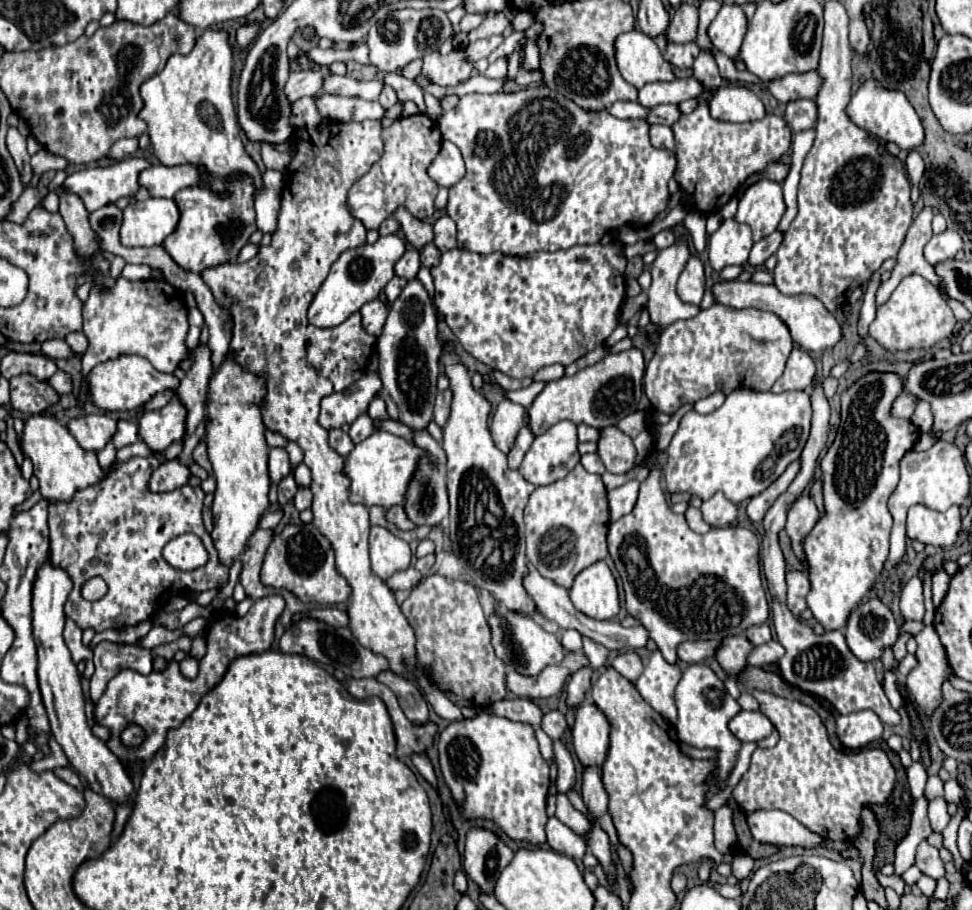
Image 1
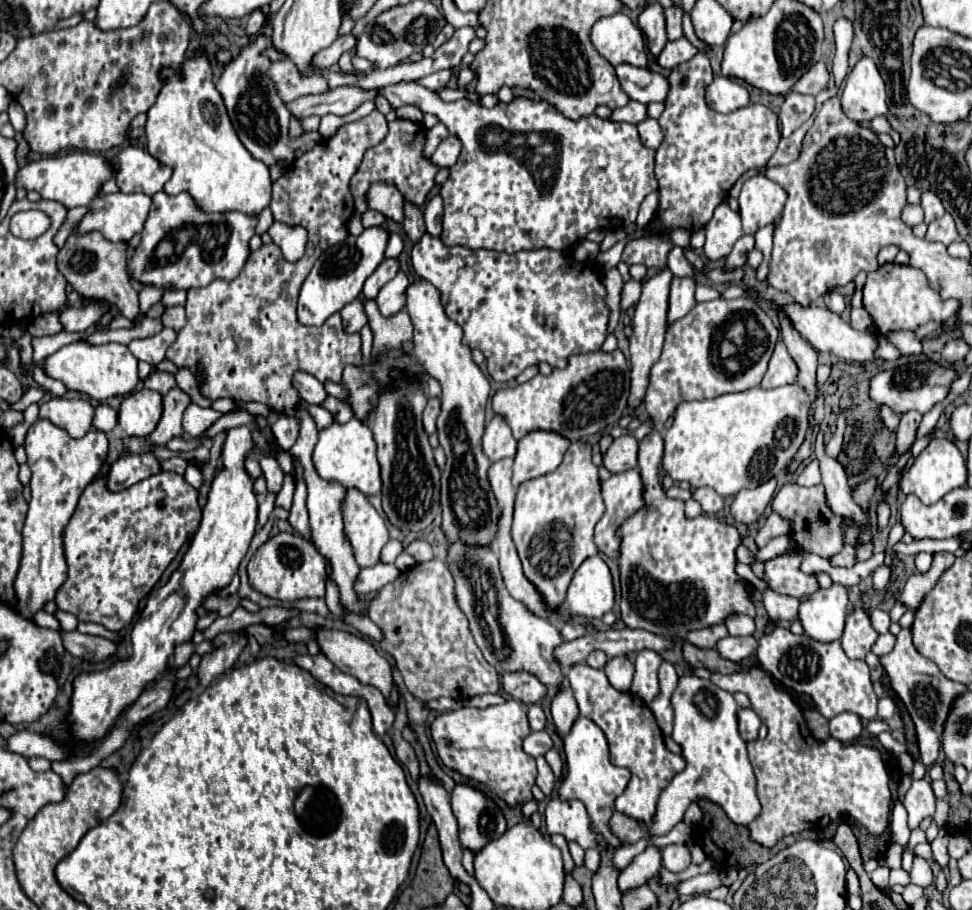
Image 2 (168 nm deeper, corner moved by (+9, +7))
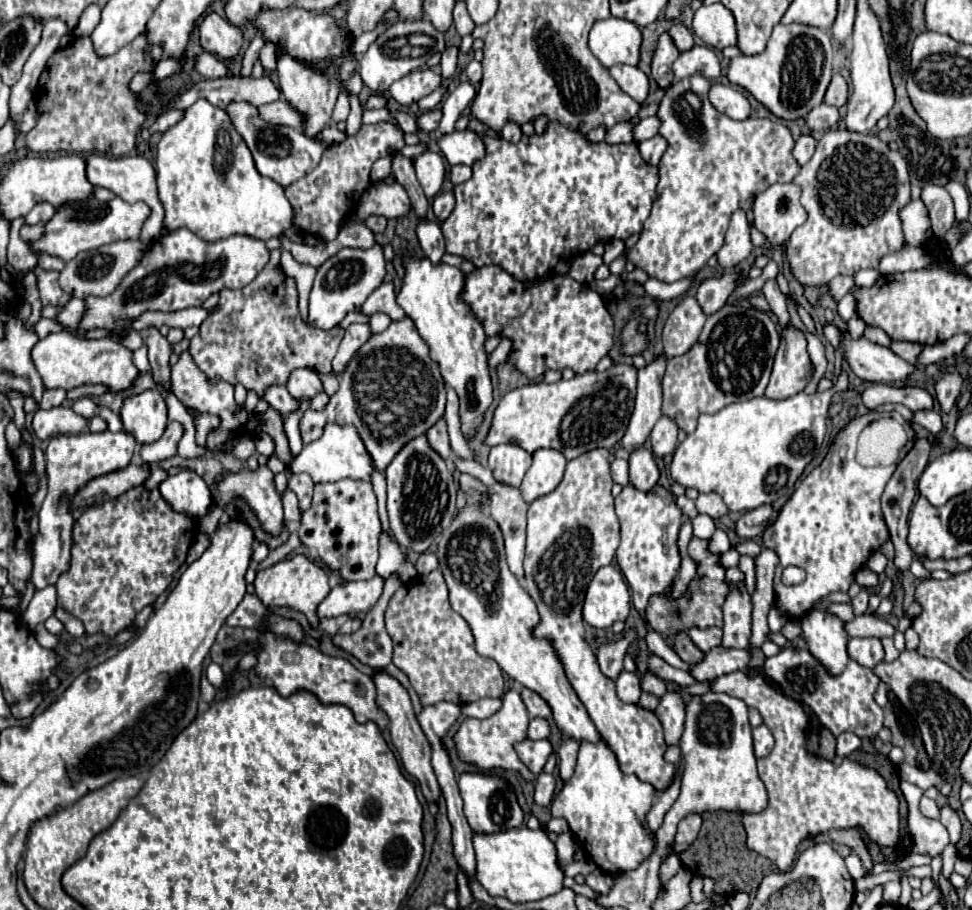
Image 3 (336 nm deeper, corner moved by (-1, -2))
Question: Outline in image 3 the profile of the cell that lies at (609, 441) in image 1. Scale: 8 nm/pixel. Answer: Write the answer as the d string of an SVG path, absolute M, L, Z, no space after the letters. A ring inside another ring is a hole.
M647 449L635 451L635 455L629 457L629 469L631 469L631 483L639 491L651 491L657 485L659 467L651 451Z

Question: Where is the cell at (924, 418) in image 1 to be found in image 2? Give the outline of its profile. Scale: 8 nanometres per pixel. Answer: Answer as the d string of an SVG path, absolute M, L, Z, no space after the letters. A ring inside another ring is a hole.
M909 412L901 418L899 422L899 428L897 428L897 450L895 454L899 456L901 452L905 452L907 448L911 448L913 440L915 440L915 430L917 430L917 424L921 422L921 414L919 412Z

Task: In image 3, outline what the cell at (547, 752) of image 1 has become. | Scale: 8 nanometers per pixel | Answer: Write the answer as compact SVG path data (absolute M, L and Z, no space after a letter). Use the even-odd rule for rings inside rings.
M541 773L537 775L535 779L535 803L537 805L549 805L551 799L553 799L553 793L555 793L555 777L549 775L549 773Z

